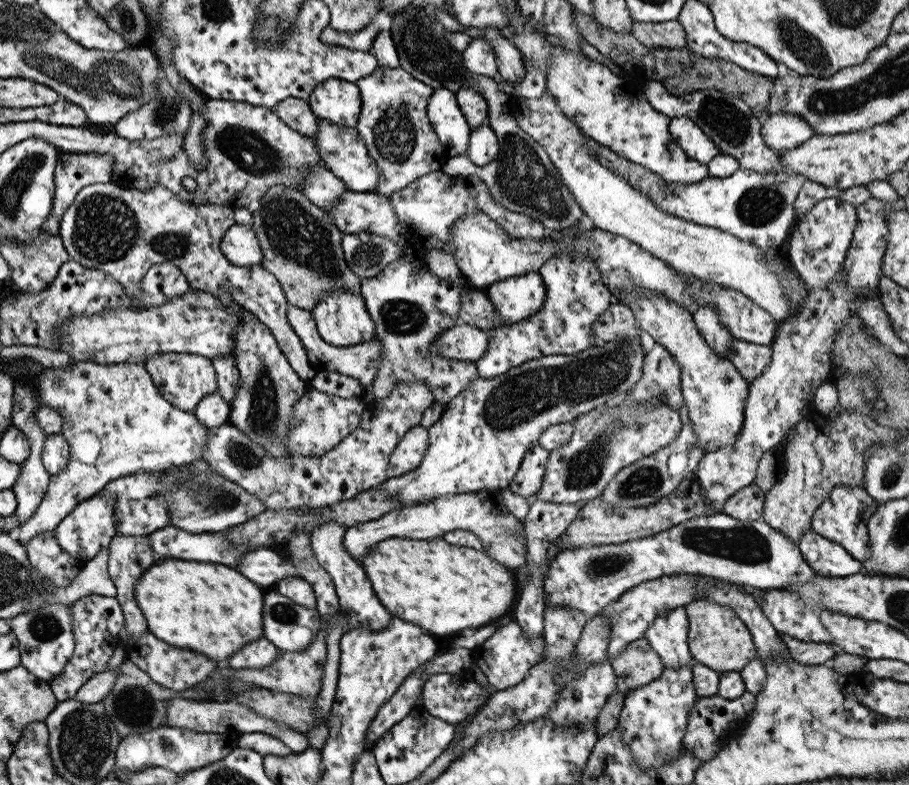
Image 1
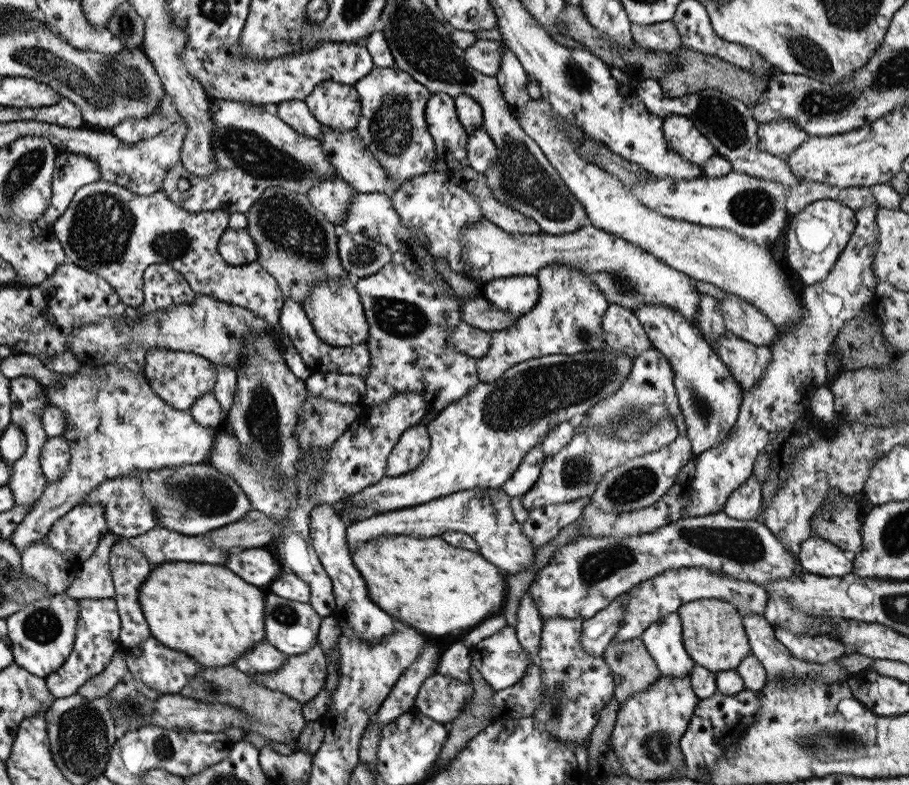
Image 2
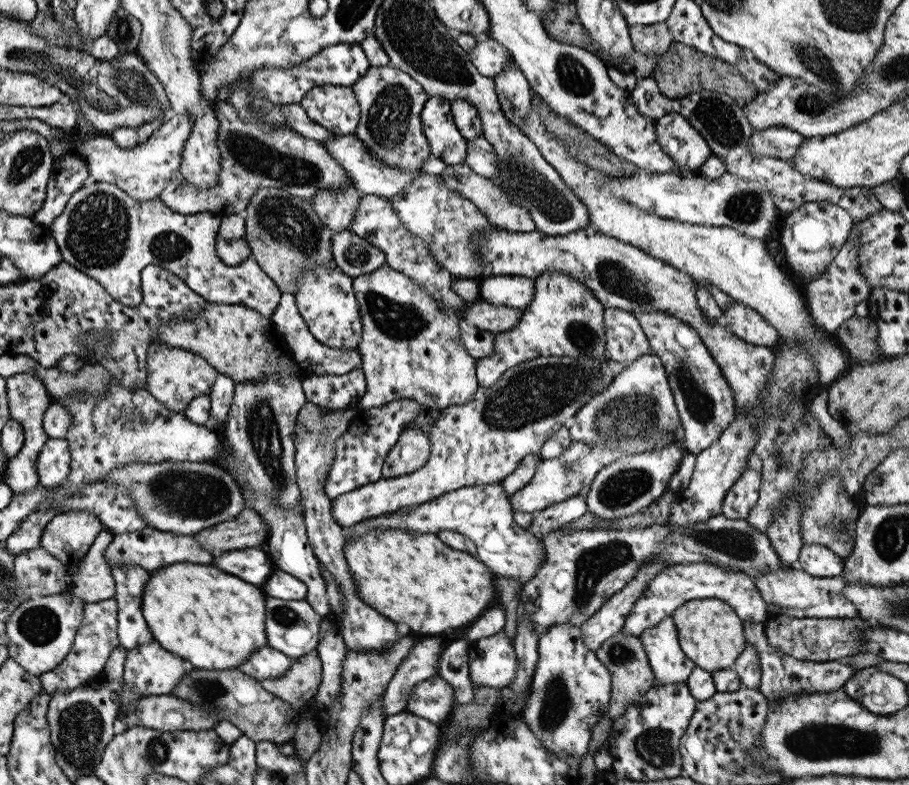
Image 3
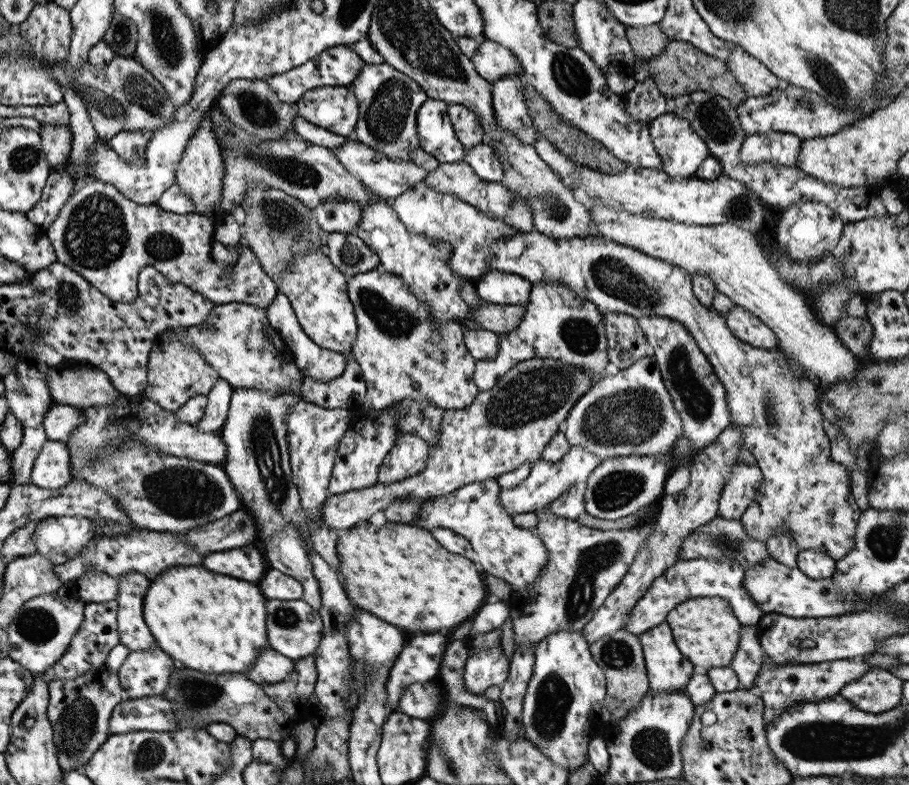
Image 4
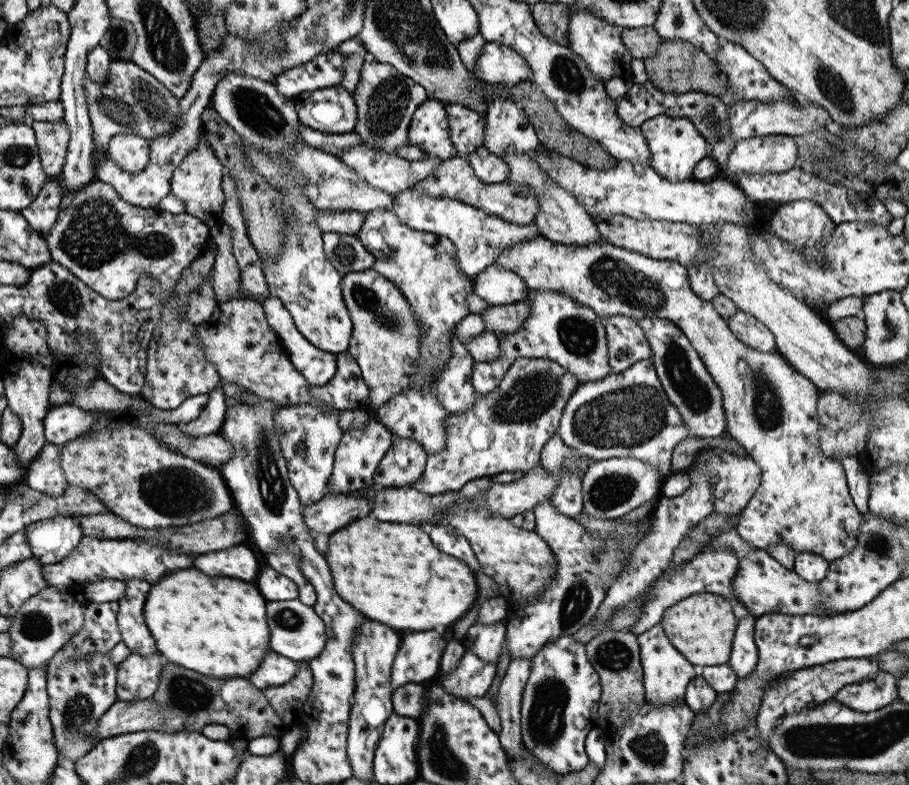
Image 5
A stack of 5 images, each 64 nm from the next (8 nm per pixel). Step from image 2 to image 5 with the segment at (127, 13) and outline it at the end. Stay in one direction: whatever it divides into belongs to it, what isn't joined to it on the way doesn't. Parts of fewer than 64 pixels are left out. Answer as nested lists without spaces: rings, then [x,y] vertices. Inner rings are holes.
[[[110,17],[109,26],[98,43],[109,52],[110,60],[131,60],[131,52],[136,44],[133,28],[133,25],[123,19]]]

